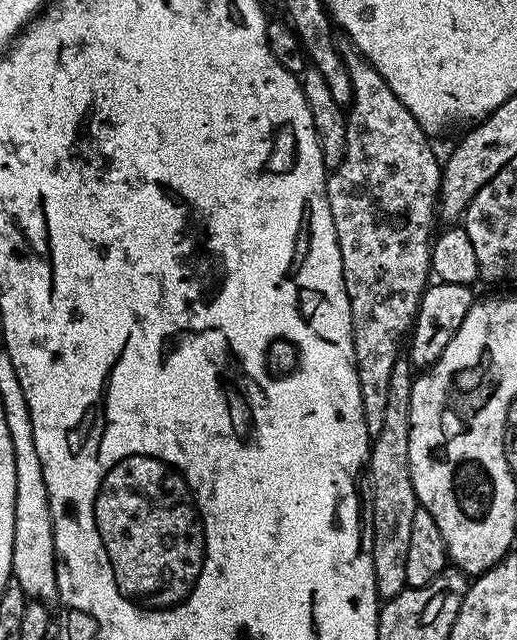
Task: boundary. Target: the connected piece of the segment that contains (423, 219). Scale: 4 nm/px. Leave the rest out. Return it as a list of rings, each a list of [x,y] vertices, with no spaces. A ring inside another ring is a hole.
[[[347,49],[351,50],[342,51],[343,63],[351,74],[351,101],[346,111],[347,139],[342,164],[327,175],[327,195],[333,212],[333,228],[337,228],[345,288],[349,292],[349,308],[353,316],[353,348],[357,380],[361,384],[361,408],[367,431],[374,436],[381,432],[381,424],[385,420],[393,364],[397,364],[401,357],[401,347],[414,323],[423,292],[429,285],[441,162],[435,159],[432,139],[423,131],[421,124],[417,124],[409,108],[393,96],[393,88],[385,84],[372,66],[368,66],[358,49]]]

